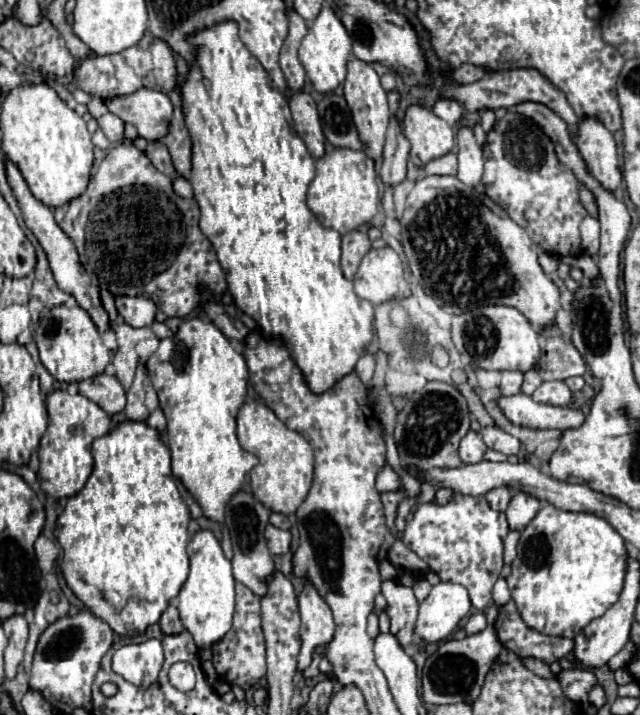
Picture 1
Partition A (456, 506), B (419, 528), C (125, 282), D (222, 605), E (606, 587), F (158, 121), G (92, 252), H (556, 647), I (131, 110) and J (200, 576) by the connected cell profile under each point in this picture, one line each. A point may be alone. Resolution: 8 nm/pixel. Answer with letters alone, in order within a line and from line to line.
A B
C G
D J
E
F I
H

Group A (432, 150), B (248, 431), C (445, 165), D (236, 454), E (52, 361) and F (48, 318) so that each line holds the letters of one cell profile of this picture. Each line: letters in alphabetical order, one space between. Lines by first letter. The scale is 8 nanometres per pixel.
A
B
C
D
E F

